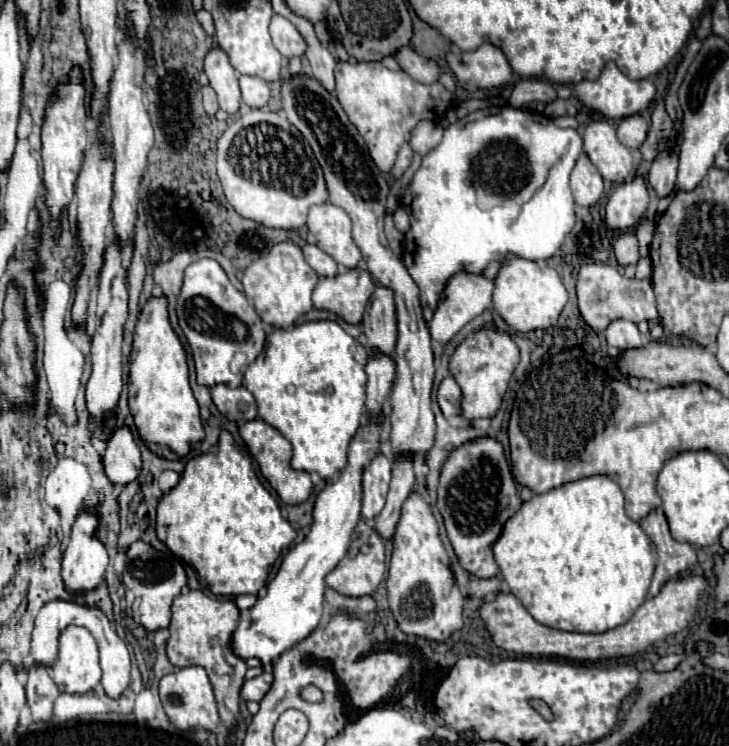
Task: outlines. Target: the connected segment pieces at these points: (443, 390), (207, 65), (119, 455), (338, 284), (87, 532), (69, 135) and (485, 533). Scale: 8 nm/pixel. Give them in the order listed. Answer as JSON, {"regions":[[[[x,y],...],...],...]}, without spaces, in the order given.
{"regions":[[[[446,377],[440,387],[438,387],[438,405],[442,409],[442,415],[448,419],[452,415],[460,413],[460,399],[462,399],[462,391],[458,387],[458,383],[452,377]]],[[[214,47],[204,59],[204,73],[210,79],[210,87],[218,93],[218,105],[228,115],[238,113],[240,107],[240,87],[238,75],[228,61],[228,55]]],[[[126,425],[114,429],[112,441],[108,441],[102,463],[106,469],[106,477],[114,485],[128,485],[140,475],[142,469],[140,449],[132,431]]],[[[350,269],[336,277],[320,277],[314,289],[314,307],[340,315],[346,323],[358,325],[376,289],[368,269]]],[[[80,513],[72,525],[72,537],[70,543],[62,555],[62,581],[68,593],[84,593],[96,589],[102,579],[108,565],[108,553],[106,547],[94,537],[94,531],[98,527],[98,515],[92,513]]],[[[70,71],[70,81],[60,85],[56,97],[52,97],[46,121],[42,127],[42,167],[44,167],[44,187],[46,187],[46,207],[54,221],[62,219],[62,213],[74,197],[74,181],[82,169],[84,149],[88,147],[86,131],[86,89],[80,85],[80,71]]],[[[490,437],[462,445],[452,451],[442,467],[438,487],[438,511],[444,517],[448,539],[454,547],[458,563],[480,579],[498,575],[498,565],[492,557],[492,545],[502,533],[504,523],[520,509],[516,483],[512,479],[504,447]]]]}

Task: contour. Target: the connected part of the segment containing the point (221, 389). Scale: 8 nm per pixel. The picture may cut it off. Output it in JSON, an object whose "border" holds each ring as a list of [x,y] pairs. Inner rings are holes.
{"border":[[[214,385],[212,387],[212,401],[216,403],[218,411],[224,415],[224,417],[230,417],[230,419],[240,419],[240,421],[250,421],[256,417],[256,403],[254,403],[254,395],[246,389],[246,387],[236,387],[236,389],[230,389],[226,385]],[[240,401],[246,401],[250,405],[248,411],[240,413],[238,411],[238,403]]]}

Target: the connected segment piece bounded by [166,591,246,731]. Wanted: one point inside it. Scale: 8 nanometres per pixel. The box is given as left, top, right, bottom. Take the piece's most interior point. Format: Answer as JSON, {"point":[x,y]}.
{"point":[201,629]}

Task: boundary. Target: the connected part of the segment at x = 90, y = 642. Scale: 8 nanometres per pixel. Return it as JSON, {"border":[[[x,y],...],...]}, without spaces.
{"border":[[[70,625],[60,635],[58,661],[52,679],[60,693],[88,693],[100,683],[100,663],[94,637],[84,627]]]}

